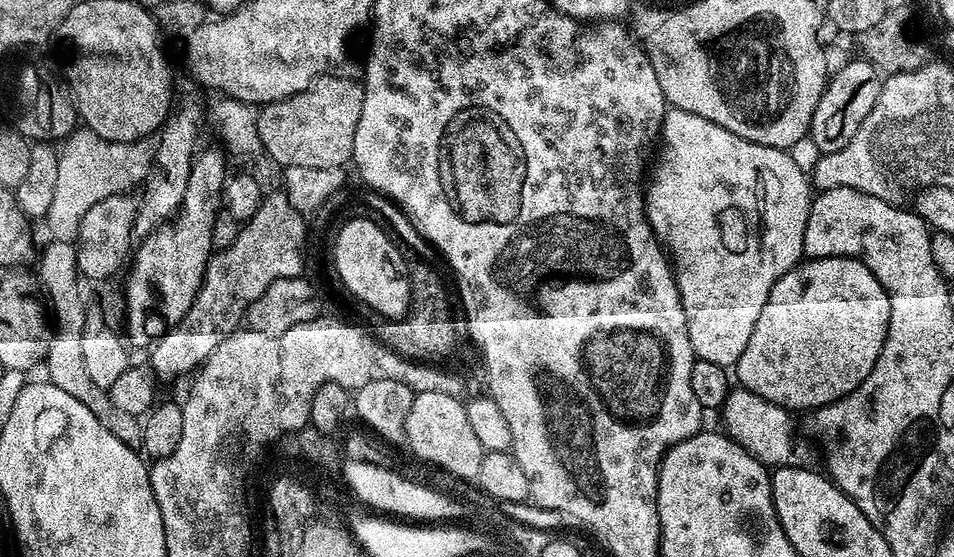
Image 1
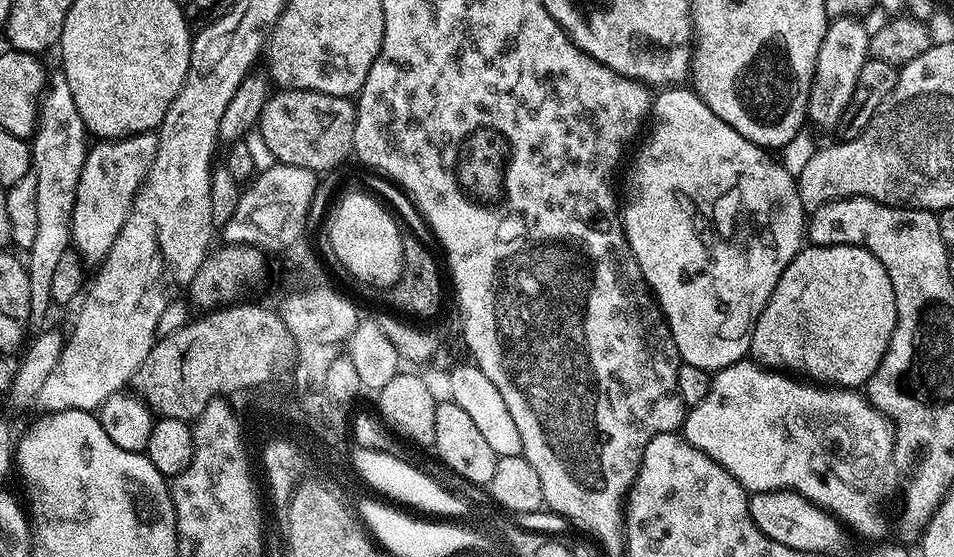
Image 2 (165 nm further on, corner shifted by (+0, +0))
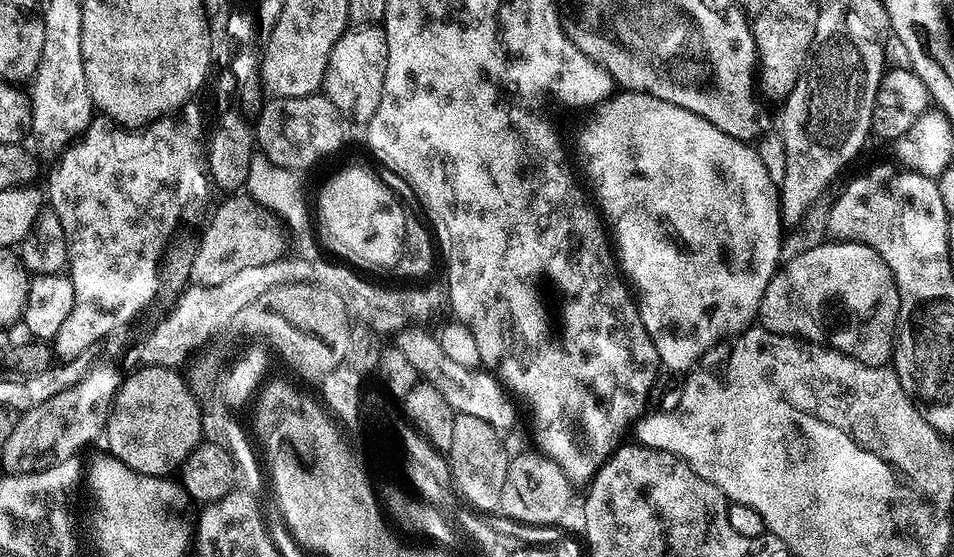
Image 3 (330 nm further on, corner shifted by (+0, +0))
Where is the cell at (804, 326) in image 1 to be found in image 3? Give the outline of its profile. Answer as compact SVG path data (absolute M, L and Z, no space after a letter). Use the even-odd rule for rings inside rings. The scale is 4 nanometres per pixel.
M825 242L806 250L806 254L798 254L798 258L787 261L772 275L766 294L762 294L758 324L774 334L836 348L866 366L882 368L892 358L899 309L900 295L894 274L873 248L851 242Z

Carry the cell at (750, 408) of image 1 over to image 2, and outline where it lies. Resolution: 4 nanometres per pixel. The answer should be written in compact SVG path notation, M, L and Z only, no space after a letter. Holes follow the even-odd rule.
M745 358L737 364L720 369L713 375L710 394L706 394L705 400L698 402L698 406L687 409L682 425L682 435L695 448L702 450L702 454L706 454L711 460L718 462L718 466L726 469L749 494L754 492L794 492L835 517L841 525L849 524L860 536L880 536L884 532L884 516L880 513L880 503L883 502L884 495L892 488L892 476L894 480L892 456L896 450L896 429L891 419L880 412L867 395L861 394L859 391L839 386L821 386L819 383L797 378L795 375L785 374L780 370L773 370Z

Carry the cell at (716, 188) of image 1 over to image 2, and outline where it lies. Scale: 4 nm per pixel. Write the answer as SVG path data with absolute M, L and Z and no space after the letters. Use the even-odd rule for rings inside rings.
M668 86L663 90L655 93L652 102L652 111L650 113L650 128L652 124L652 133L648 136L648 141L641 146L636 152L636 157L632 160L632 165L628 168L628 173L624 176L624 192L622 188L622 223L624 225L624 236L628 239L630 250L634 254L634 258L638 262L638 266L642 270L644 280L648 287L652 289L653 296L656 297L657 304L664 314L664 319L668 322L668 329L674 338L674 346L678 350L681 361L690 366L702 366L707 372L713 374L720 369L737 364L740 360L745 359L749 355L752 346L752 327L756 324L758 314L762 314L762 310L766 306L766 302L770 298L770 294L774 294L774 286L778 286L778 278L782 278L782 270L786 270L786 266L790 266L790 262L795 258L801 250L806 240L806 213L802 206L802 198L798 194L798 186L796 185L796 177L791 176L784 168L783 163L779 159L776 160L771 151L765 150L757 146L754 142L750 142L746 138L742 138L742 134L738 134L738 130L734 130L730 126L726 126L726 122L722 122L722 118L718 118L718 114L714 114L714 110L710 110L710 106L706 106L706 102L702 102L702 98L696 95L695 91L688 86Z

